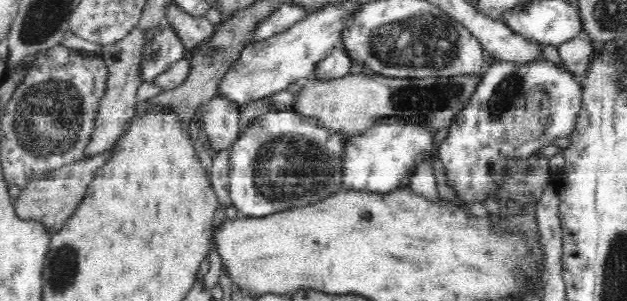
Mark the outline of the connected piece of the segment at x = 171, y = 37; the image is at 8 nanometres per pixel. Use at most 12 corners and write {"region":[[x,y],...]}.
{"region":[[167,19],[141,53],[142,82],[153,82],[185,56],[186,47]]}

